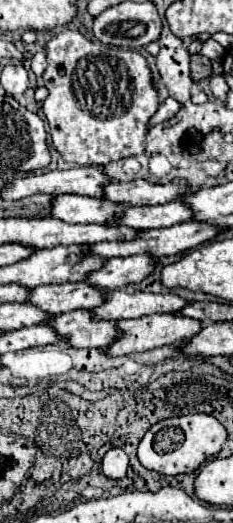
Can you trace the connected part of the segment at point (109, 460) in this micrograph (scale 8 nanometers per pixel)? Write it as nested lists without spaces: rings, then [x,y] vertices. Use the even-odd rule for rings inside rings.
[[[111,448],[111,450],[107,450],[107,454],[103,456],[103,462],[101,462],[103,474],[105,474],[107,478],[113,478],[113,480],[125,478],[127,466],[129,466],[129,456],[127,456],[125,450],[121,450],[121,448]]]

